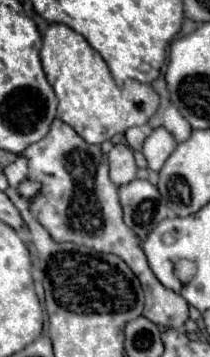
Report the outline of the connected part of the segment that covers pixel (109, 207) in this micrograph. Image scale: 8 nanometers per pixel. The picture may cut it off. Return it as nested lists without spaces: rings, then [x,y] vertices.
[[[55,119],[49,133],[35,145],[29,145],[23,155],[29,159],[29,179],[41,183],[41,191],[35,197],[31,209],[49,235],[55,241],[71,241],[101,253],[119,255],[141,281],[145,293],[143,317],[155,321],[155,325],[183,331],[183,325],[189,317],[189,305],[181,295],[157,281],[147,265],[139,239],[135,233],[131,233],[131,229],[127,229],[127,225],[123,225],[123,213],[117,195],[119,187],[109,179],[107,155],[101,151],[101,147],[85,143],[67,123]]]

